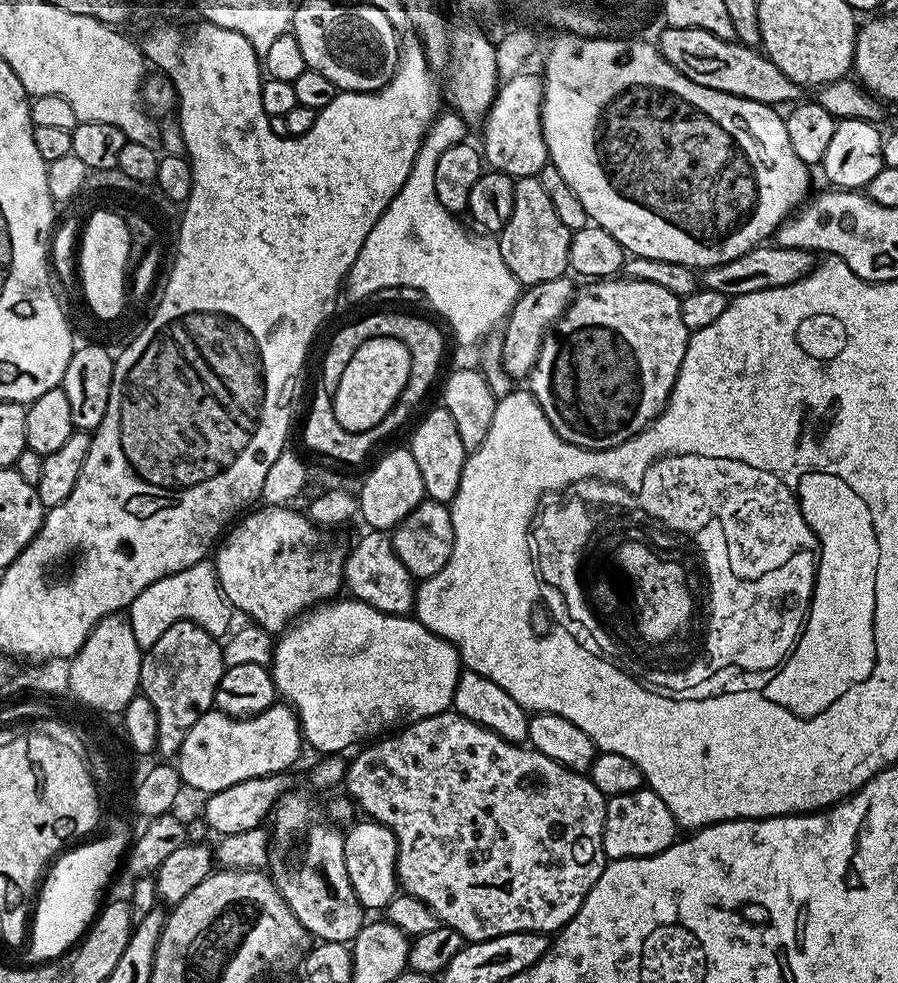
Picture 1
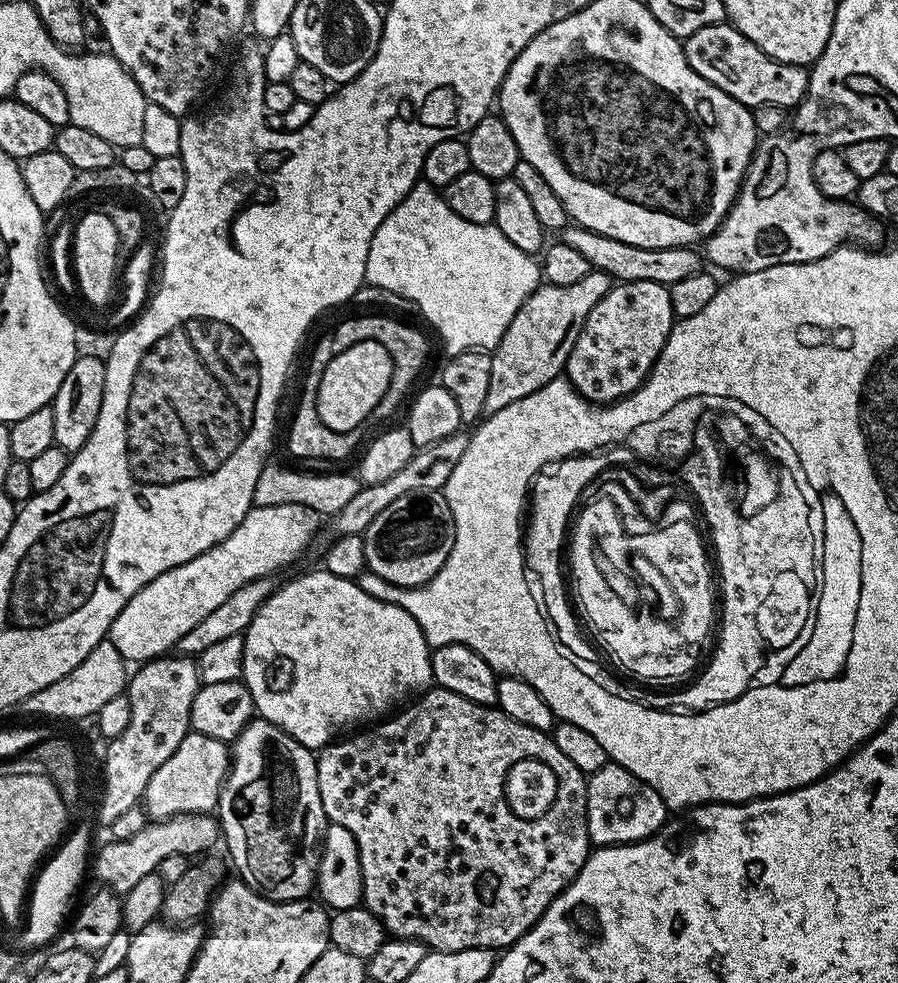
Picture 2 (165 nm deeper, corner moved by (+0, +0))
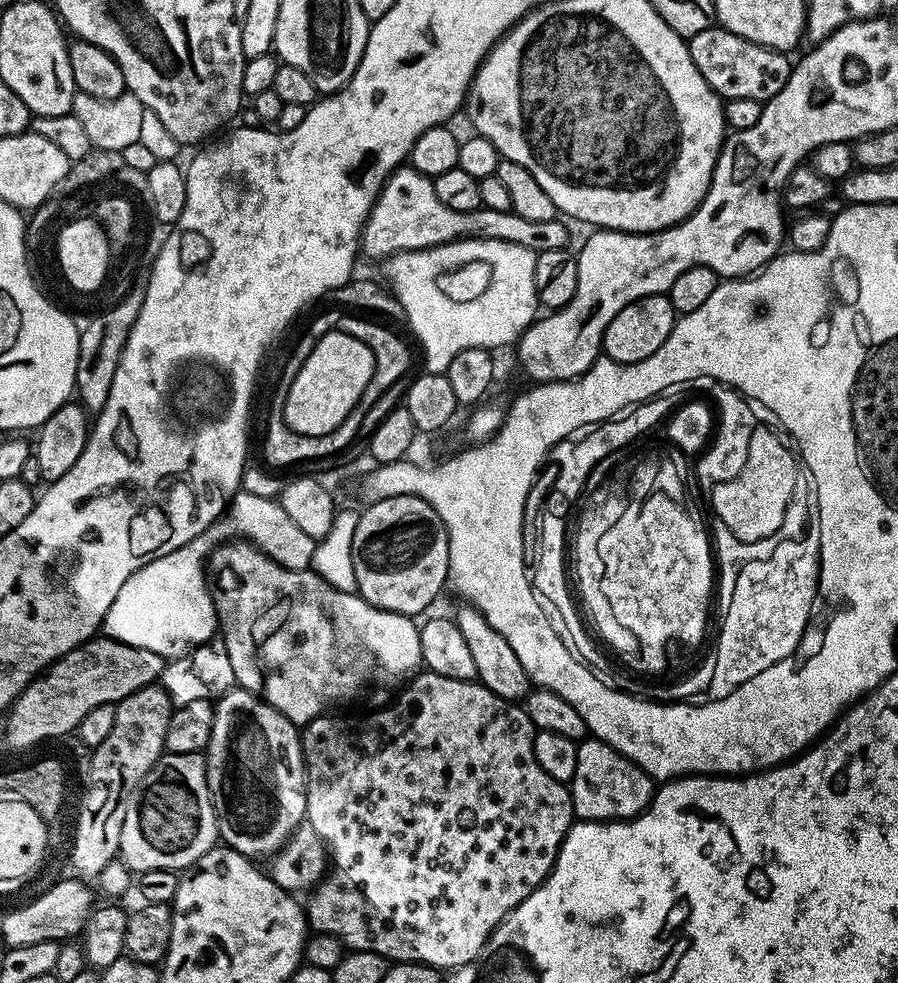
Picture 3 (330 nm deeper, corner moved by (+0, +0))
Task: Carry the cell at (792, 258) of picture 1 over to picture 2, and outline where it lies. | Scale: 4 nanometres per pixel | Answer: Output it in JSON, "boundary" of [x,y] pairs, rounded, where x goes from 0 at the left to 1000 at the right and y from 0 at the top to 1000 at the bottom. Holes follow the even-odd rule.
{"boundary":[[[645,230],[627,233],[621,244],[622,247],[644,254],[644,258],[648,258],[657,267],[660,275],[673,277],[686,287],[733,287],[746,291],[751,287],[761,287],[764,283],[773,283],[773,279],[785,276],[786,273],[785,261],[771,250],[716,252]]]}

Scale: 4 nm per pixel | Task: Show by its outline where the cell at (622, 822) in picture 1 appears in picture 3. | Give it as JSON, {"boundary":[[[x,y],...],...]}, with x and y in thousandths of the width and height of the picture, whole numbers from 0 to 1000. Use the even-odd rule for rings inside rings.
{"boundary":[[[651,751],[641,758],[643,778],[635,795],[637,824],[643,835],[704,834],[726,815],[728,795],[705,773],[685,765],[673,753]]]}

